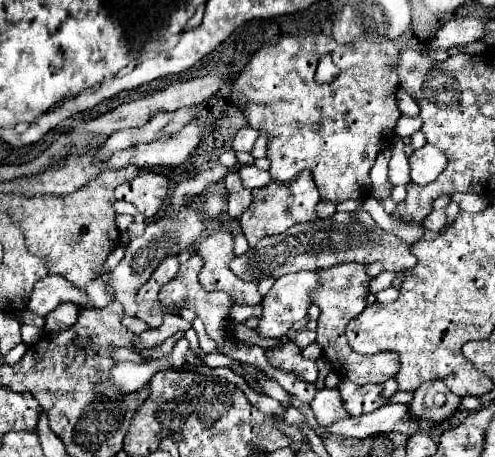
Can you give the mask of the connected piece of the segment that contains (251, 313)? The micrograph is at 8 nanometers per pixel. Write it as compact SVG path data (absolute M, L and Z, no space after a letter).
M233 304L229 313L229 318L231 318L235 324L243 324L246 319L249 319L250 317L260 317L261 314L261 306L248 307Z

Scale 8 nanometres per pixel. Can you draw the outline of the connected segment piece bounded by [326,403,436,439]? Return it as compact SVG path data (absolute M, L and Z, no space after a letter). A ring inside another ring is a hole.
M392 403L360 417L340 419L334 425L326 427L326 433L352 437L352 439L366 439L378 433L388 433L388 431L400 431L406 437L412 437L414 433L420 433L420 431L426 435L432 435L434 429L436 425L430 425L430 421L410 421L410 413L406 413L406 405Z

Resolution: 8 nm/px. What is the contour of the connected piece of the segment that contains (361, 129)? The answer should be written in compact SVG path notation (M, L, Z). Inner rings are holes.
M306 35L306 37L284 37L276 45L264 45L258 49L240 75L232 81L230 101L246 113L246 121L252 129L268 135L268 159L270 175L274 181L286 183L296 177L302 169L310 169L320 191L322 201L342 203L346 199L364 199L370 195L370 169L384 145L392 145L392 135L398 117L402 115L396 105L398 75L394 73L394 61L398 59L398 47L394 41L374 43L364 37L352 43L338 45L330 35ZM330 55L334 65L340 69L334 83L318 85L314 71L318 59Z

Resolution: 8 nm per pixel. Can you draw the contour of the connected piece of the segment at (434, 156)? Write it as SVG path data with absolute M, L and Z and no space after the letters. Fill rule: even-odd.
M426 143L426 147L416 149L408 157L408 161L410 161L410 177L418 185L432 183L448 165L446 155L442 155L442 151L438 147L428 145L428 143Z

